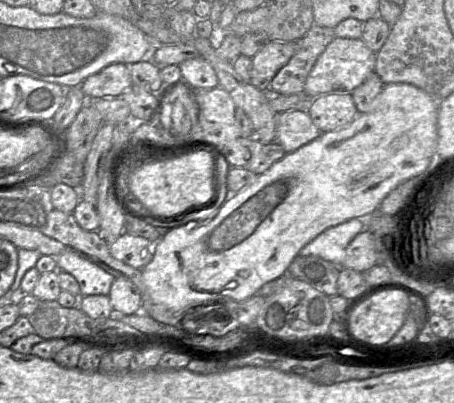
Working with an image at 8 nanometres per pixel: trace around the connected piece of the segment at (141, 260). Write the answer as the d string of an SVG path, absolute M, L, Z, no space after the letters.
M123 232L116 240L109 242L109 249L115 259L142 269L153 259L154 245L146 238Z

